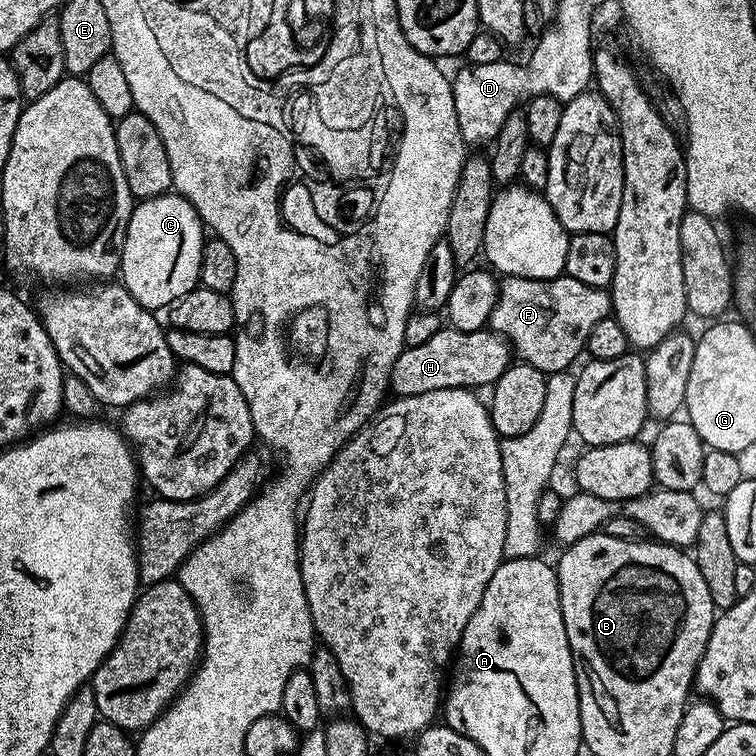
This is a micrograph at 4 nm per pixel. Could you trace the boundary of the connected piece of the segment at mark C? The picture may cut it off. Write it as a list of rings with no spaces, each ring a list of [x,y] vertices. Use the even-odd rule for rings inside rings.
[[[170,191],[165,196],[139,201],[126,226],[119,279],[142,307],[167,309],[200,284],[205,239],[206,225],[184,196]]]

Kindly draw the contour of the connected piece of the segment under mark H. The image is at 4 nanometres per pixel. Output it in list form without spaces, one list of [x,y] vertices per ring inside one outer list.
[[[441,326],[438,334],[418,346],[407,346],[399,354],[390,370],[388,386],[393,397],[430,394],[430,390],[480,387],[495,384],[513,363],[514,353],[507,340],[491,330],[467,332],[451,326]]]

